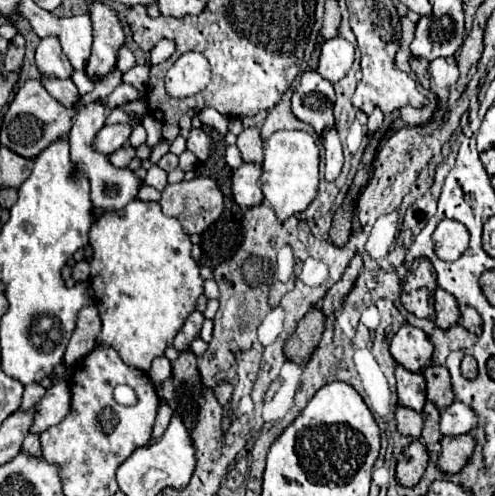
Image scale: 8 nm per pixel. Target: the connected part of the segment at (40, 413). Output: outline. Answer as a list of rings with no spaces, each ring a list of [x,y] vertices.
[[[61,381],[57,385],[51,385],[45,393],[45,397],[35,405],[37,415],[35,423],[31,425],[33,433],[43,433],[49,427],[61,423],[67,413],[71,411],[71,389],[67,381]]]

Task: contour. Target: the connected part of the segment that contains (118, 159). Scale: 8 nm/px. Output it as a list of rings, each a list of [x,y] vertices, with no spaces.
[[[125,143],[121,149],[117,149],[113,155],[111,155],[111,163],[117,165],[117,167],[125,167],[129,165],[129,161],[135,157],[135,147],[131,147],[129,143]]]

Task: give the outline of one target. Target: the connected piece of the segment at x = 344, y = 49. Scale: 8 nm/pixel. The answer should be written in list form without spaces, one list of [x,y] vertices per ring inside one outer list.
[[[343,37],[329,39],[321,47],[317,73],[327,81],[337,83],[339,79],[343,79],[349,73],[353,59],[355,59],[355,47],[347,39],[343,39]]]

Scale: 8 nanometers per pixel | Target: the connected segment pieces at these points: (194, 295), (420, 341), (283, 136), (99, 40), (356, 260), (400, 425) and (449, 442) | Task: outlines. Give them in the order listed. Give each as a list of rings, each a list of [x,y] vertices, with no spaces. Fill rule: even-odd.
[[[131,201],[125,207],[125,217],[107,213],[93,223],[89,245],[93,247],[91,287],[97,293],[103,321],[97,343],[113,347],[129,367],[147,373],[151,361],[163,357],[165,349],[173,345],[185,319],[195,311],[199,295],[203,295],[205,279],[199,273],[199,263],[191,257],[191,237],[177,219],[163,215],[159,203]]]
[[[405,323],[391,339],[391,355],[407,371],[421,373],[433,357],[433,343],[423,329]]]
[[[277,131],[265,143],[265,161],[261,175],[261,189],[265,203],[273,207],[279,221],[305,211],[319,189],[319,147],[305,131]]]
[[[103,1],[89,3],[89,17],[93,25],[91,57],[85,65],[89,79],[99,81],[117,65],[117,53],[125,45],[125,31],[117,17],[117,11]]]
[[[355,255],[347,267],[347,271],[343,273],[343,277],[327,291],[327,295],[323,297],[323,315],[325,317],[331,317],[337,307],[341,307],[341,301],[347,297],[347,293],[355,287],[355,281],[357,277],[361,275],[361,269],[363,269],[363,261],[361,261],[361,255]]]
[[[397,407],[395,419],[397,419],[397,429],[403,435],[413,437],[413,439],[421,437],[421,431],[423,431],[423,417],[421,417],[421,413],[417,413],[413,409],[407,409],[407,407]]]
[[[469,433],[457,437],[443,437],[441,445],[443,451],[439,455],[439,469],[445,473],[459,473],[475,451],[475,439]]]

